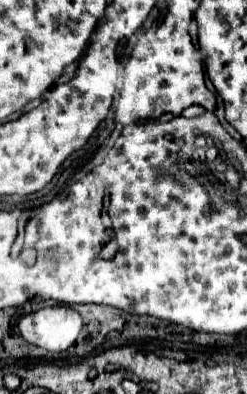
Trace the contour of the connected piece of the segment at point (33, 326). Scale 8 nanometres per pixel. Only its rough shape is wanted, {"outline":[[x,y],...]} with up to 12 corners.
{"outline":[[70,306],[26,314],[26,342],[62,352],[76,342],[82,318]]}

